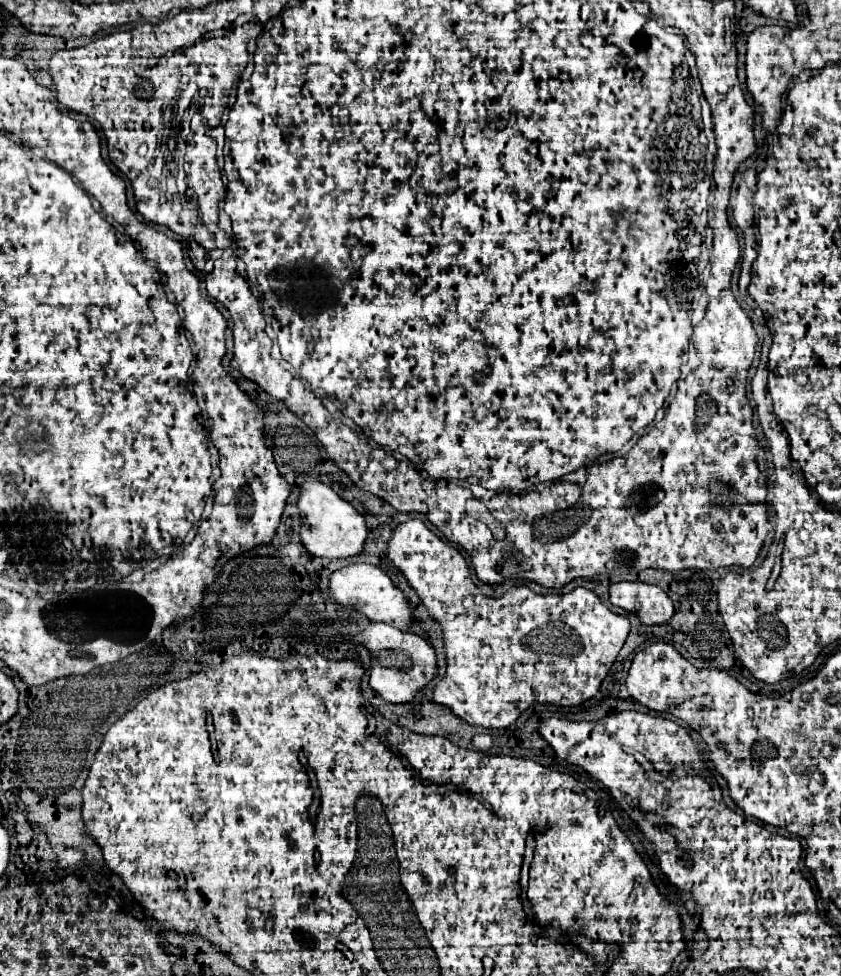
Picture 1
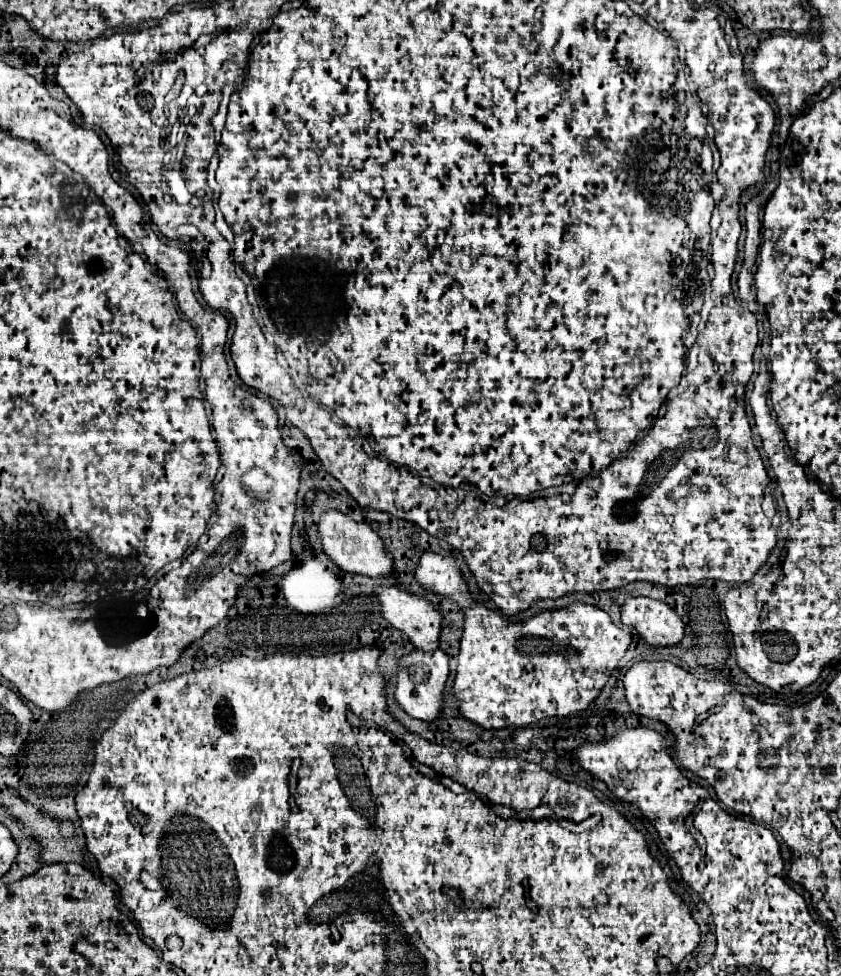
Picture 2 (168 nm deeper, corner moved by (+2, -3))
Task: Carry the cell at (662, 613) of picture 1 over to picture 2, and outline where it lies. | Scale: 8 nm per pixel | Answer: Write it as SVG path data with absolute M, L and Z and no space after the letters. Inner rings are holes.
M629 597L621 605L623 625L631 625L649 645L675 645L683 637L681 617L665 603L651 597Z

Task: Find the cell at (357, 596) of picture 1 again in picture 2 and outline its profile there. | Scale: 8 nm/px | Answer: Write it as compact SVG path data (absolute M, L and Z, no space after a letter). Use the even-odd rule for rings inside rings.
M377 585L373 595L377 597L381 605L381 617L395 629L403 631L409 641L423 649L423 651L435 651L439 647L439 629L441 629L441 613L423 597L415 597L407 593L405 589L397 585Z

